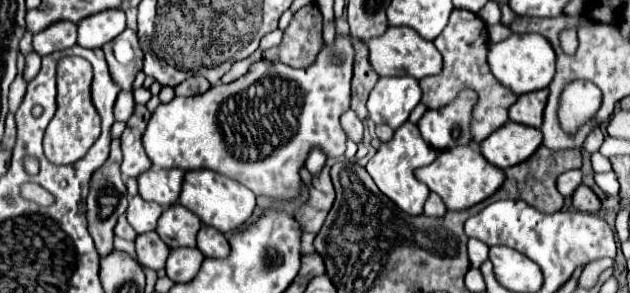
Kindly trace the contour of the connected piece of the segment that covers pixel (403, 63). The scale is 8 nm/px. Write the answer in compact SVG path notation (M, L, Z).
M389 26L383 36L367 42L369 62L379 76L413 76L417 80L425 76L435 76L441 72L441 54L433 42L421 38L415 30Z

